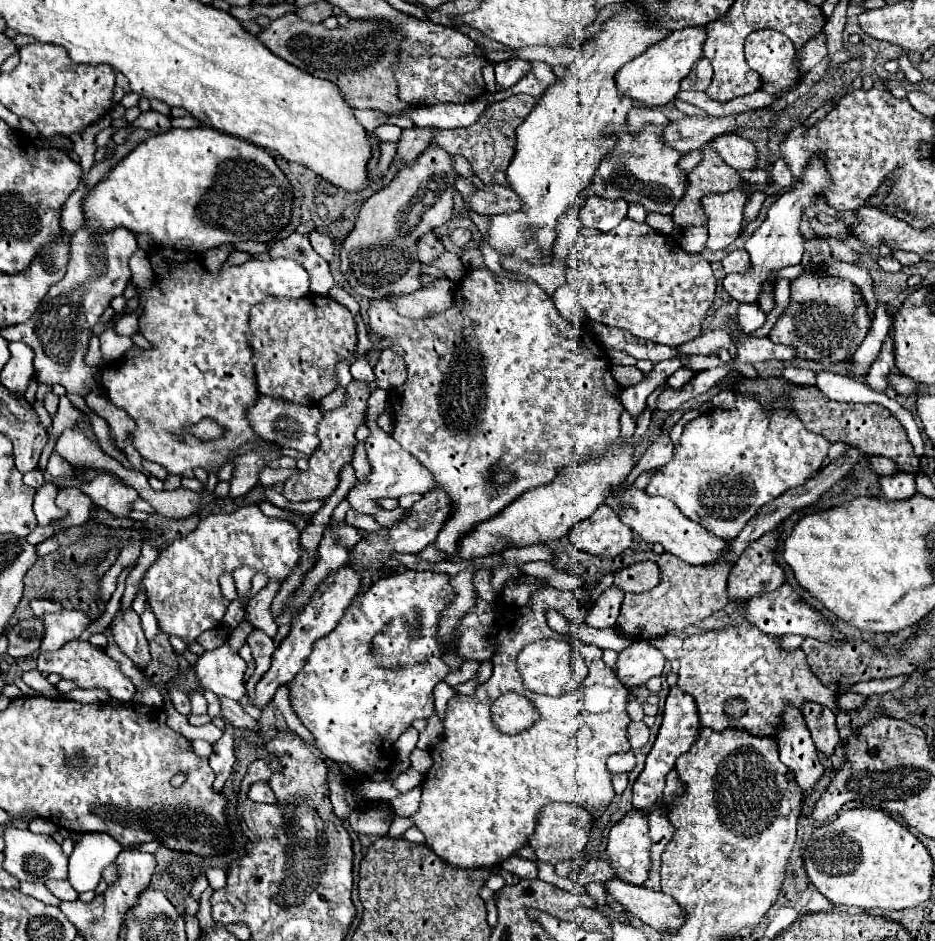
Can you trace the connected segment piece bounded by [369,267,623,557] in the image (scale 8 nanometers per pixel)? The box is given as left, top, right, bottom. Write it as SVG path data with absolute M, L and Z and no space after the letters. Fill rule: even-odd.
M485 267L485 269L471 269L471 271L468 271L460 284L460 290L462 295L459 291L455 293L455 303L453 303L451 309L447 309L447 311L443 311L435 317L421 319L421 321L411 321L411 319L401 317L391 307L391 303L387 299L375 299L371 303L371 309L369 309L371 329L377 335L389 337L389 339L395 341L395 345L391 349L403 353L405 363L407 363L407 371L409 371L407 381L401 387L395 387L391 391L391 411L393 411L393 419L395 419L393 439L397 443L401 443L405 451L409 451L423 467L427 467L433 473L433 477L437 481L437 487L445 489L449 493L451 501L453 501L453 513L451 513L451 517L447 519L447 523L443 525L443 529L439 531L439 535L435 539L437 549L441 549L449 557L455 555L459 539L463 539L477 523L487 521L493 515L497 515L503 507L507 507L511 501L515 501L521 493L525 493L533 487L549 483L563 467L573 465L575 461L599 457L609 447L613 447L615 439L619 437L619 415L623 411L623 405L621 405L621 399L619 399L621 397L621 387L617 385L617 381L611 375L611 367L609 367L609 359L607 359L605 351L601 351L601 347L587 333L579 331L577 327L573 327L571 321L563 319L559 315L559 311L555 309L555 305L551 303L551 299L545 295L545 291L535 281L531 281L529 277L523 277L523 275L513 275L513 273L497 275L497 273L493 273L491 269ZM507 275L519 277L521 281L517 283L515 279L509 279ZM495 467L509 469L513 473L513 481L505 487L487 489L489 485L487 485L485 475Z

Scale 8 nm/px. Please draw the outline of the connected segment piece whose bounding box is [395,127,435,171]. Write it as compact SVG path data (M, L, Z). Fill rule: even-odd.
M413 127L401 133L399 149L395 156L398 161L398 171L427 149L427 145L433 141L433 133L435 133L433 127Z

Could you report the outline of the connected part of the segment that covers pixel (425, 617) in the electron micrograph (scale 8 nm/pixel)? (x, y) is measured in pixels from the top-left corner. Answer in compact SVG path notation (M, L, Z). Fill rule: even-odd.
M405 571L395 575L385 575L373 581L371 589L365 593L357 593L351 605L345 609L345 615L337 623L337 627L327 635L317 639L313 645L313 653L307 657L303 669L287 683L289 689L289 703L301 723L311 731L315 739L315 747L331 761L343 763L357 771L357 777L371 777L377 771L389 771L391 765L397 761L393 743L399 739L403 731L411 727L417 719L429 719L433 715L433 687L443 681L449 673L449 665L441 661L441 649L437 649L437 617L441 617L441 609L445 609L445 601L449 601L449 577L445 573L431 573L431 571ZM411 609L419 613L419 635L413 643L421 645L421 649L429 649L427 659L419 665L409 665L401 669L383 669L373 665L373 657L369 655L369 645L375 633L383 625L387 625L395 617L407 617Z

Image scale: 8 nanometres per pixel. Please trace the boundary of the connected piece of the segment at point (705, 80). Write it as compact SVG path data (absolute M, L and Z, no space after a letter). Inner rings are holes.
M703 57L697 67L681 81L681 89L683 91L705 91L711 83L713 77L713 69L709 65L709 61Z

